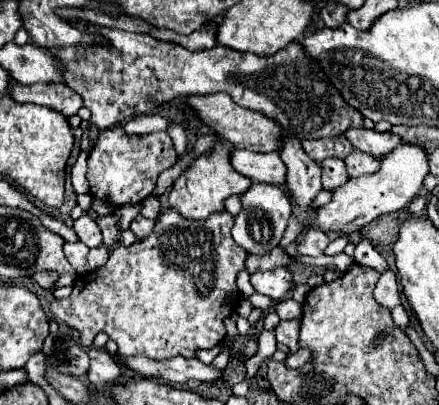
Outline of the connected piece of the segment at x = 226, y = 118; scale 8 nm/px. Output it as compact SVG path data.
M220 92L220 94L208 94L208 96L192 96L186 102L198 112L204 124L208 124L222 140L232 142L234 148L248 148L252 152L280 152L282 140L284 140L282 126L260 112L252 112L248 108L238 106L228 94Z

